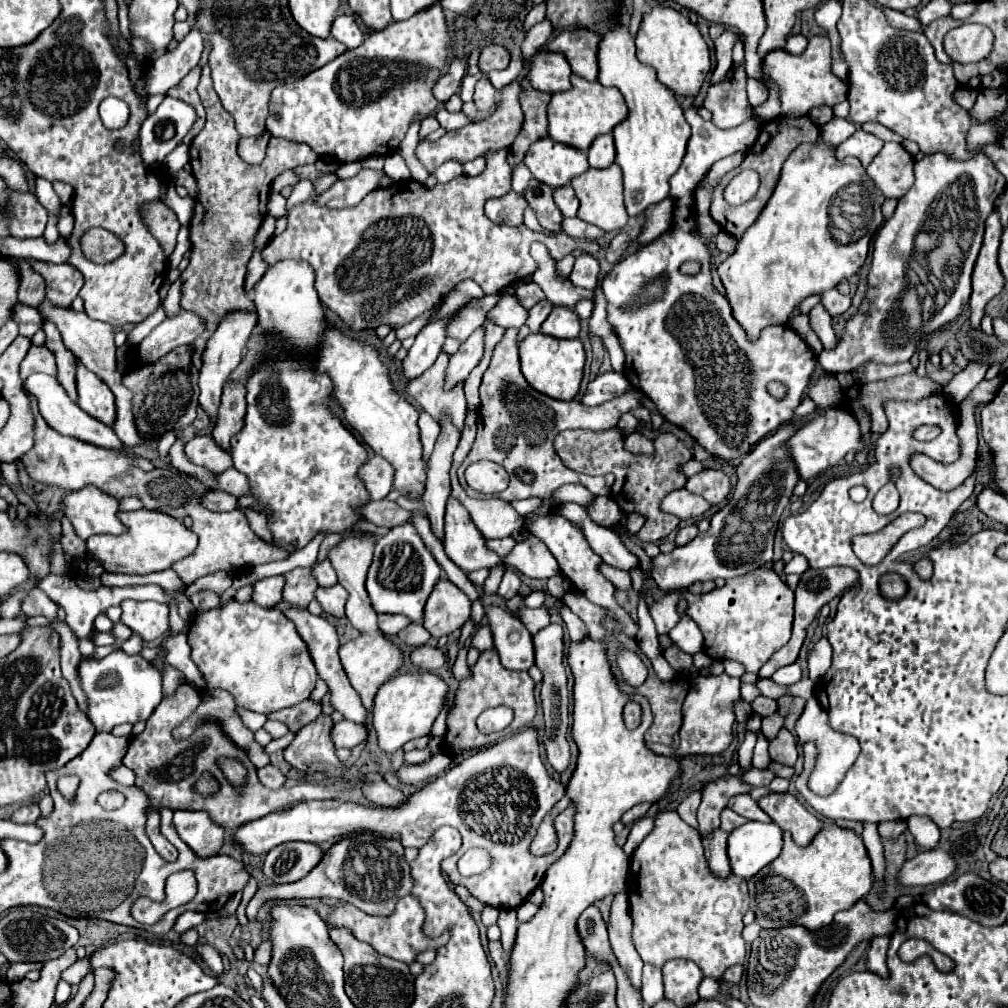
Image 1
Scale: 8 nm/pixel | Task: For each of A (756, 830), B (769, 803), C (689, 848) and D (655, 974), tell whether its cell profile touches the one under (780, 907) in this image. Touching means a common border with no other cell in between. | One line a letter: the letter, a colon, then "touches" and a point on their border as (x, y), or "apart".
A: touches (772, 861)
B: touches (797, 843)
C: touches (748, 894)
D: apart

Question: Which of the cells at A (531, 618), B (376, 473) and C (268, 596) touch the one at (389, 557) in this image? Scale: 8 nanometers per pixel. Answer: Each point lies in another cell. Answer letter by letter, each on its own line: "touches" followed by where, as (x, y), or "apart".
A: apart
B: apart
C: apart

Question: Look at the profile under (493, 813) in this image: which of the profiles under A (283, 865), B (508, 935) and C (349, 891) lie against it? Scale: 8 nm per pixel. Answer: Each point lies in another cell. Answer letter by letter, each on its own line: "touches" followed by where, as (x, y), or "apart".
A: touches (290, 841)
B: touches (508, 909)
C: touches (373, 833)

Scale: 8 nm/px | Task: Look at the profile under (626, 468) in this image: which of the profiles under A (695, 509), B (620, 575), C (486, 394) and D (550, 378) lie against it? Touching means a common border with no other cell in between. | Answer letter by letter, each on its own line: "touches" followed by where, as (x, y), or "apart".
A: touches (669, 512)
B: apart
C: touches (555, 448)
D: apart

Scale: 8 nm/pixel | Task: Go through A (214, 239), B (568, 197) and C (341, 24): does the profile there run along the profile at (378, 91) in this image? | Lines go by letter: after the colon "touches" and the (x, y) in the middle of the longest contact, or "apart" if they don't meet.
A: touches (298, 141)
B: apart
C: touches (359, 44)

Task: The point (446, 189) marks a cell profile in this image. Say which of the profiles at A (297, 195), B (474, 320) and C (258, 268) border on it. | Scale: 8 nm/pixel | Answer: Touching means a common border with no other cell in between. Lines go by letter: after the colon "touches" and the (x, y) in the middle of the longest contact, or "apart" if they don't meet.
A: touches (300, 202)
B: touches (499, 290)
C: touches (264, 259)

